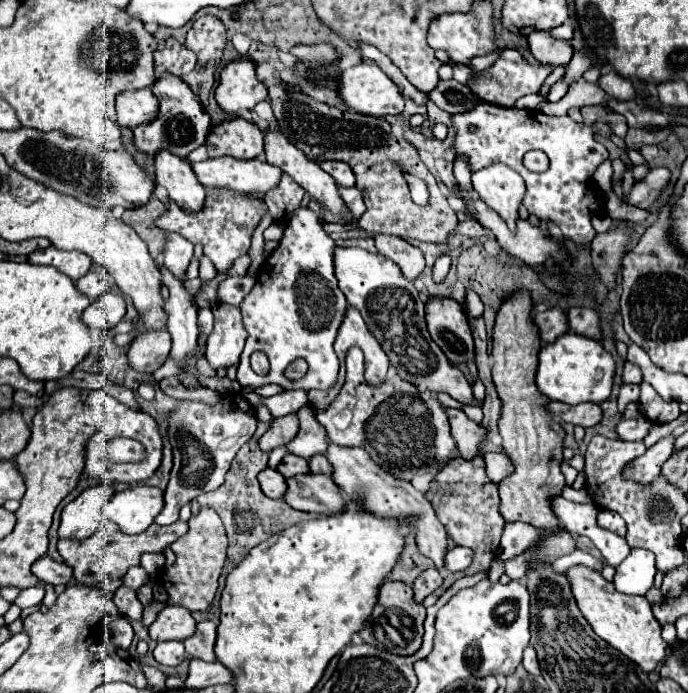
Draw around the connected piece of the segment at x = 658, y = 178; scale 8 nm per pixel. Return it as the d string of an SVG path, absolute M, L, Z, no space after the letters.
M665 167L651 169L643 181L635 181L627 203L635 205L635 207L643 207L643 209L655 205L657 199L661 197L661 193L669 187L669 177L671 177L671 173Z

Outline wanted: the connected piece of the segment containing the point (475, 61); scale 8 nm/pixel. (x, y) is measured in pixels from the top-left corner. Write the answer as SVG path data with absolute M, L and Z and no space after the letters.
M491 53L485 56L472 58L470 63L471 66L478 71L489 68L499 58L497 53Z

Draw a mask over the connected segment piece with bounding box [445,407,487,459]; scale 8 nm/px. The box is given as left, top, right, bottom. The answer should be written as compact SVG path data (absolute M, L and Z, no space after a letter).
M445 407L445 413L449 417L451 423L451 435L457 443L457 449L461 453L463 459L473 459L475 455L479 455L479 443L485 439L485 429L473 421L469 421L469 417L461 411L461 409L449 409Z

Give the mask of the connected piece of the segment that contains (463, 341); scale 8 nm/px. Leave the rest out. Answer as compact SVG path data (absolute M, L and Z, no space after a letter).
M447 297L427 301L427 329L433 341L443 349L449 363L475 361L475 345L463 307Z

